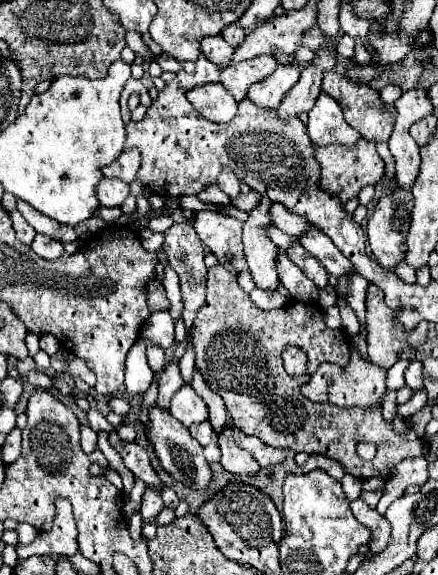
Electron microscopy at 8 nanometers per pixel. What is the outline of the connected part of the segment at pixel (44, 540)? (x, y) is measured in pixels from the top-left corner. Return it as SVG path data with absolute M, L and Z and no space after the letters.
M67 499L57 501L57 517L53 523L53 529L49 533L39 533L35 541L27 547L17 547L19 559L27 559L31 555L75 555L79 552L77 535L78 531L69 511L71 503Z

